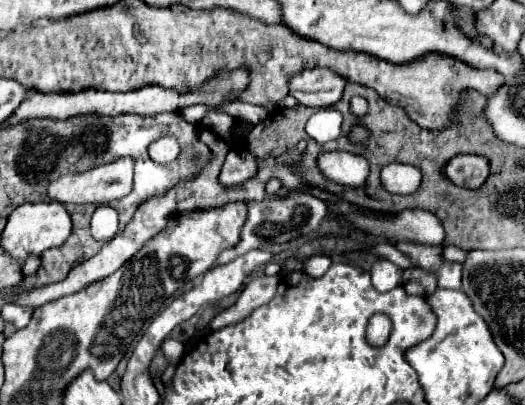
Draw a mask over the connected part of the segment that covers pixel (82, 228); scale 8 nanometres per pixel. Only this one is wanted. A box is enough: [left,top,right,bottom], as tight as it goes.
[18,205,104,289]

